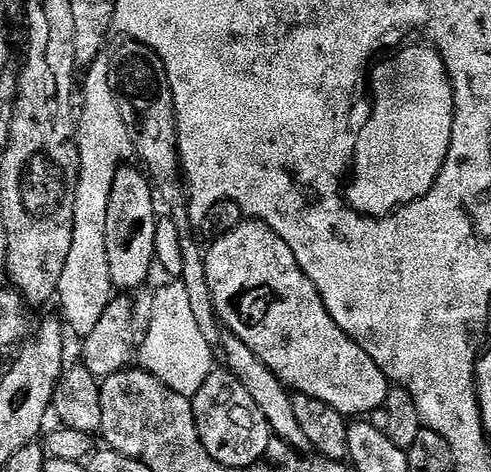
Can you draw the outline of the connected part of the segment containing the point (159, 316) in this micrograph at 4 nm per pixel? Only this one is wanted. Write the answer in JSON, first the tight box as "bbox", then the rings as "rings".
{"bbox":[144,279,214,395],"rings":[[[175,279],[171,283],[174,289],[166,289],[157,297],[156,313],[153,314],[153,328],[149,332],[149,340],[146,341],[144,349],[144,361],[148,366],[148,373],[155,376],[159,373],[158,380],[165,377],[162,384],[168,385],[170,382],[176,386],[174,392],[192,395],[199,391],[199,387],[203,387],[203,383],[214,372],[213,365],[213,349],[209,346],[206,330],[195,319],[195,311],[191,311],[191,295],[187,295],[187,287],[184,280]]]}

